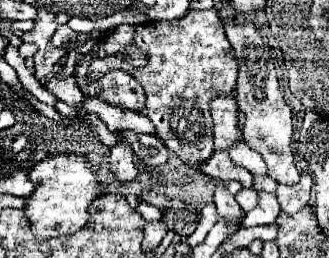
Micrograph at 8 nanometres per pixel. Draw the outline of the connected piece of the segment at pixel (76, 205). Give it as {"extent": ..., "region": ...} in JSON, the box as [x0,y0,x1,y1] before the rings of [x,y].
{"extent":[26,152,102,238],"region":[[[74,152],[48,156],[28,172],[28,178],[40,182],[40,186],[28,196],[26,208],[26,218],[30,220],[34,234],[40,238],[54,238],[56,234],[74,234],[82,230],[90,220],[90,204],[102,196],[102,184],[96,170],[86,156]]]}

